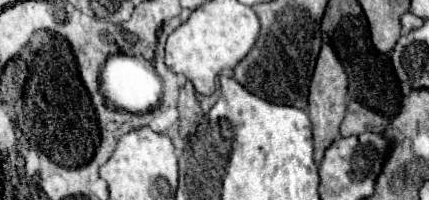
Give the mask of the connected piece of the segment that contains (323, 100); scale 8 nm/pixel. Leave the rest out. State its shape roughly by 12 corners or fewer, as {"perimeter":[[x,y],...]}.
{"perimeter":[[323,44],[309,86],[315,162],[339,138],[347,74]]}

